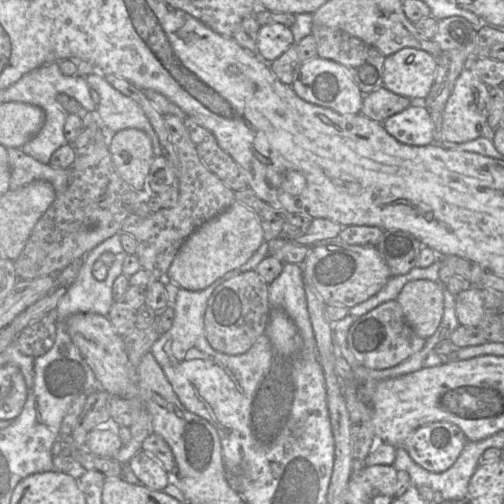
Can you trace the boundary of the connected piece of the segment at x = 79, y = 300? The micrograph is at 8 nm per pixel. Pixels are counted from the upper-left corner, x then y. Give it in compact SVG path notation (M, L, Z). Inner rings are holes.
M117 233L113 237L98 245L96 248L94 248L83 257L83 264L77 279L67 289L66 293L60 299L56 308L56 313L59 321L65 321L71 315L76 313L96 313L102 316L108 315L110 308L115 301L112 294L113 283L118 276L123 274L123 261L128 256L128 254L123 250L120 241L120 235L120 233ZM107 252L114 254L115 260L113 264L109 267L106 279L103 281L98 281L93 277L92 274L93 265L102 254Z

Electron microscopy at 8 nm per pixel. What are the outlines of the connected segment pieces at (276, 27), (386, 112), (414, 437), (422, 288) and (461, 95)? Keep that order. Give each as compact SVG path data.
M279 23L262 25L258 32L257 55L271 63L293 43L293 33L289 27Z
M384 87L365 94L360 114L379 123L403 111L413 102L407 97L395 94Z
M439 421L417 428L398 447L403 447L424 469L440 473L456 462L467 441L456 424Z
M428 279L405 284L396 299L406 322L421 338L427 339L438 328L444 312L443 287Z
M463 69L442 113L444 141L463 143L481 136L493 140L495 130L488 125L488 114L489 87L480 81L472 71Z

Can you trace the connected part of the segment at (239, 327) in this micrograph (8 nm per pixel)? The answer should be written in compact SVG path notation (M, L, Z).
M254 270L246 271L220 284L211 294L204 315L205 336L221 353L246 353L264 333L269 319L269 284Z

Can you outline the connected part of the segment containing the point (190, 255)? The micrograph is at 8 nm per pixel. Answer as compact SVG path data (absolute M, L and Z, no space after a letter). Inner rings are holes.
M233 202L185 239L168 269L167 277L179 288L203 290L227 272L245 264L263 242L264 232L258 215L244 204Z

